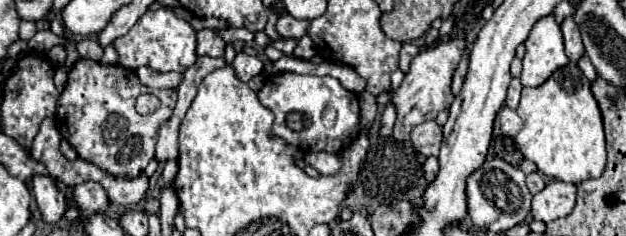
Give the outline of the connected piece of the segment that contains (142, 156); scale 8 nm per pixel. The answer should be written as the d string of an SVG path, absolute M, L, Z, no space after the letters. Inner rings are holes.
M79 59L69 71L69 81L59 97L55 125L61 137L73 145L81 159L95 163L115 177L137 177L153 159L157 141L155 115L143 117L135 111L135 97L141 93L153 93L159 97L161 105L165 105L165 121L171 117L177 103L175 89L151 89L145 87L131 69Z

